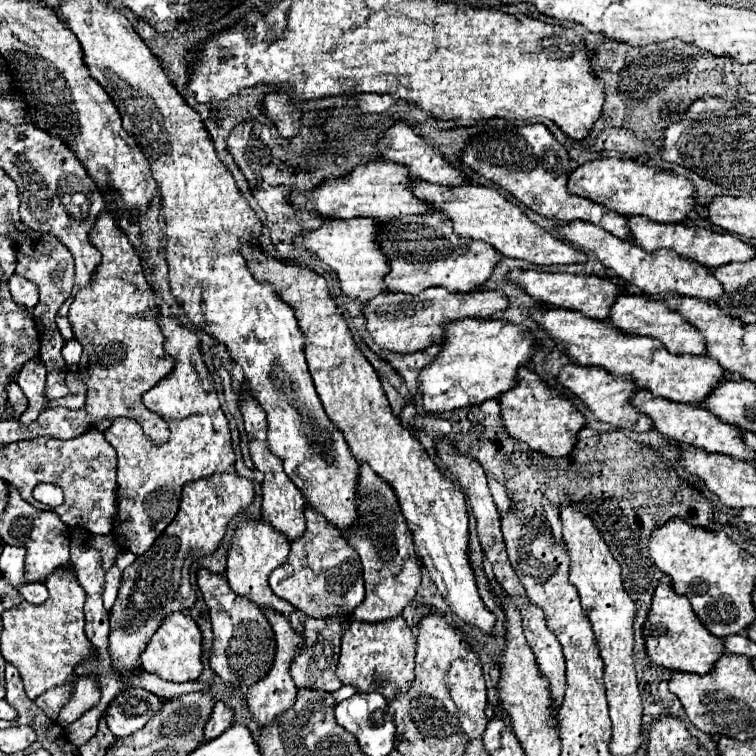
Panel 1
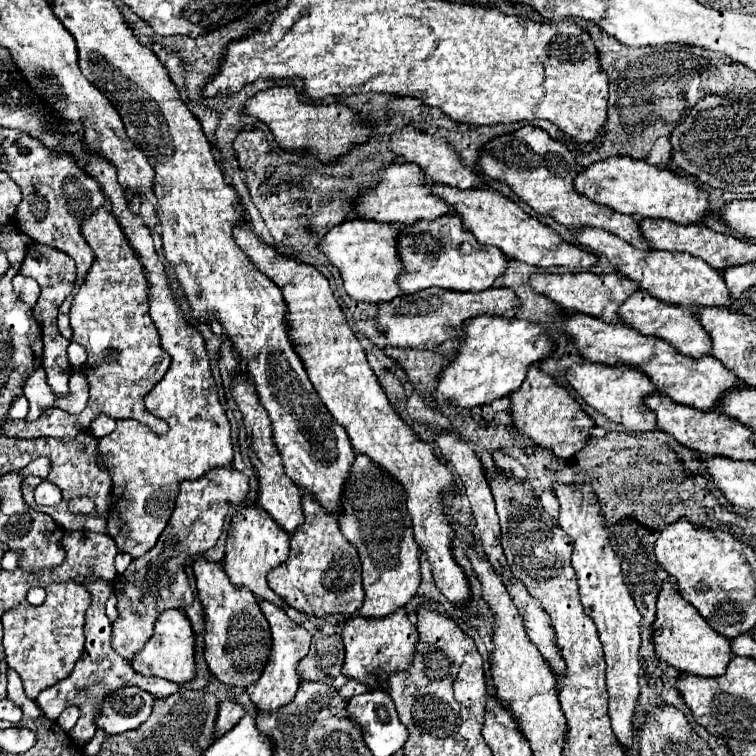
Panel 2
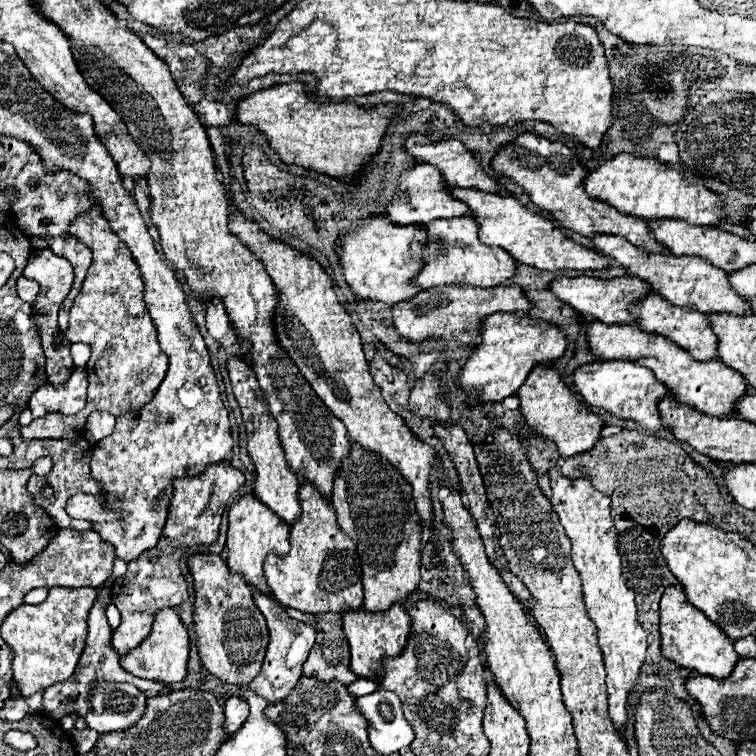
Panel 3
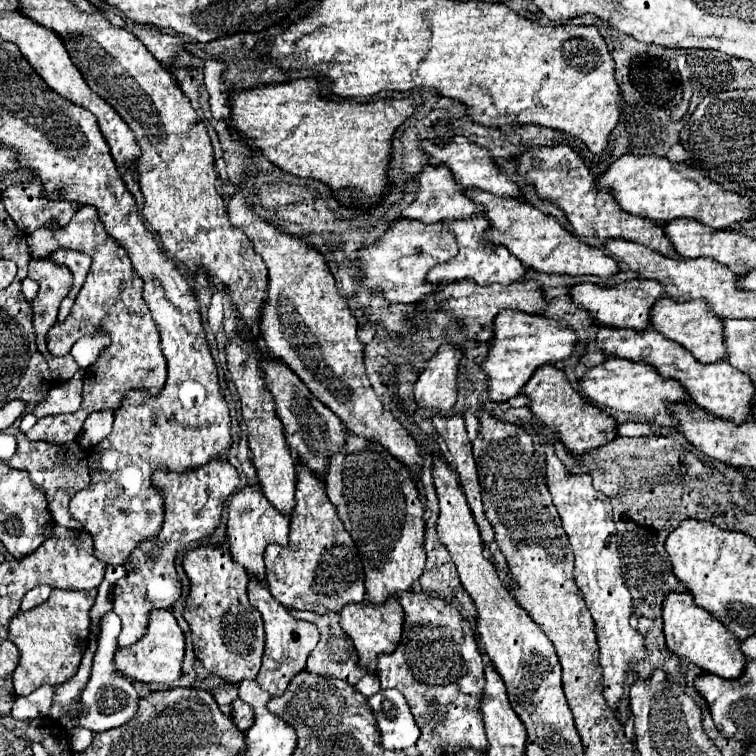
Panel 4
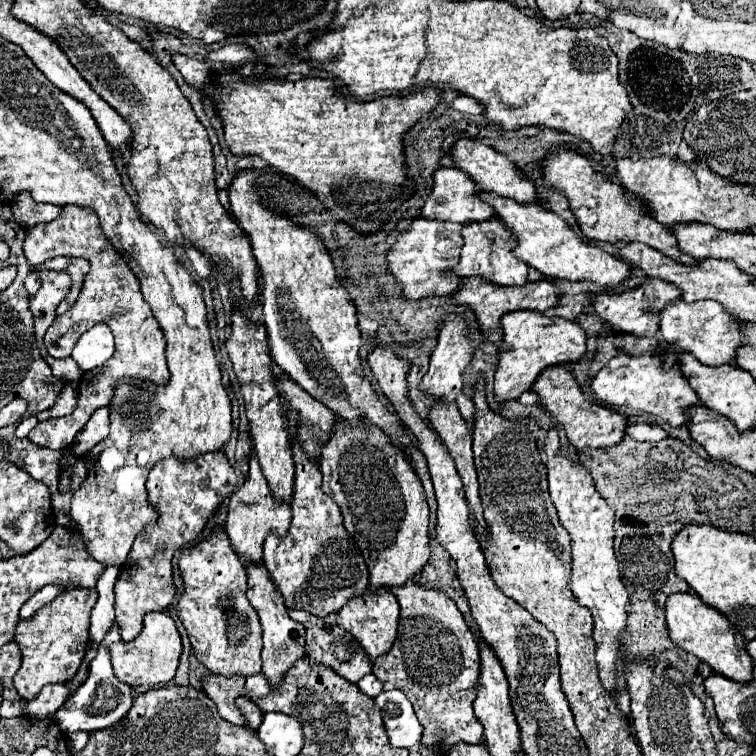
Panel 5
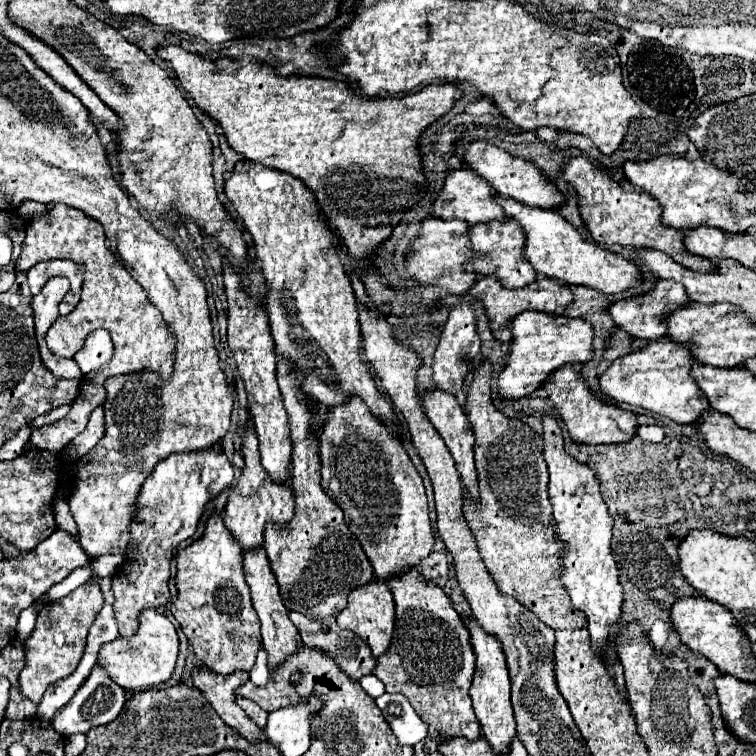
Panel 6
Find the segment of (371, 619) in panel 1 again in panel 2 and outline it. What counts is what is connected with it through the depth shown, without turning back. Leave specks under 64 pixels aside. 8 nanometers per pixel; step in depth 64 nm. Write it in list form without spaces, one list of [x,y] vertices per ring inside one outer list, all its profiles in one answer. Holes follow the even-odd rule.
[[[356,456],[348,484],[344,494],[344,514],[340,516],[340,530],[346,536],[348,542],[352,542],[358,550],[360,562],[362,562],[362,582],[364,582],[364,604],[358,610],[358,616],[362,618],[384,618],[388,614],[394,614],[398,608],[404,608],[416,594],[420,586],[420,560],[418,560],[418,544],[412,536],[412,524],[408,520],[406,512],[406,496],[400,484],[392,480],[392,476],[380,472],[372,460],[366,456]]]

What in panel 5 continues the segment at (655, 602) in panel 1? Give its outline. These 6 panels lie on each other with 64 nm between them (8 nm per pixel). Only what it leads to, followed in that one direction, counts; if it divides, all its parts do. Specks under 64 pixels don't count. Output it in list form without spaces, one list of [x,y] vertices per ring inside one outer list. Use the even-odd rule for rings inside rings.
[[[678,592],[666,600],[666,626],[670,640],[688,654],[694,654],[698,660],[706,662],[716,674],[722,674],[730,680],[748,682],[752,674],[752,658],[748,656],[744,644],[746,640],[738,634],[734,626],[730,626],[724,614],[714,612],[714,608],[700,602],[700,598],[692,592]]]

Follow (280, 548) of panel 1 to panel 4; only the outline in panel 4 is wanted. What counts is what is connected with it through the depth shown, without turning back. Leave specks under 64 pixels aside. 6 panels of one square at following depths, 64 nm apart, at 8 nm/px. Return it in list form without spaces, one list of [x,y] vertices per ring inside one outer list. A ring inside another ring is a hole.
[[[246,486],[240,492],[232,496],[232,502],[228,506],[228,548],[232,554],[232,560],[246,568],[246,572],[256,578],[258,582],[264,582],[266,570],[264,570],[264,552],[270,544],[288,546],[288,526],[290,518],[282,512],[276,512],[268,500],[264,500],[260,486]]]

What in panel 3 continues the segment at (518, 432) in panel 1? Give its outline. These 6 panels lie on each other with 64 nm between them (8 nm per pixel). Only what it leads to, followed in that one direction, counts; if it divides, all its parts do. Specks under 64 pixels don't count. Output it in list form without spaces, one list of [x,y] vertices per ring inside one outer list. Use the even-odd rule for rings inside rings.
[[[534,366],[526,382],[518,388],[516,396],[520,398],[520,412],[524,422],[542,436],[544,440],[556,444],[562,458],[570,458],[584,450],[590,450],[600,438],[600,428],[604,426],[602,418],[590,412],[560,380],[560,374],[548,366]]]

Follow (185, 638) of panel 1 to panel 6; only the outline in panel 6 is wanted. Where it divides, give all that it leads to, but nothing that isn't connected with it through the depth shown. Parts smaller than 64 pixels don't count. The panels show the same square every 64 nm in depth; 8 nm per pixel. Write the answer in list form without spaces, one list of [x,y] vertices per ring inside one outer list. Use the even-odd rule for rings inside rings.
[[[144,610],[140,616],[140,626],[134,636],[130,638],[116,638],[108,644],[102,644],[98,662],[108,668],[108,674],[116,684],[126,690],[146,690],[158,686],[174,674],[176,658],[178,658],[178,634],[174,624],[168,620],[166,614],[158,610]]]

